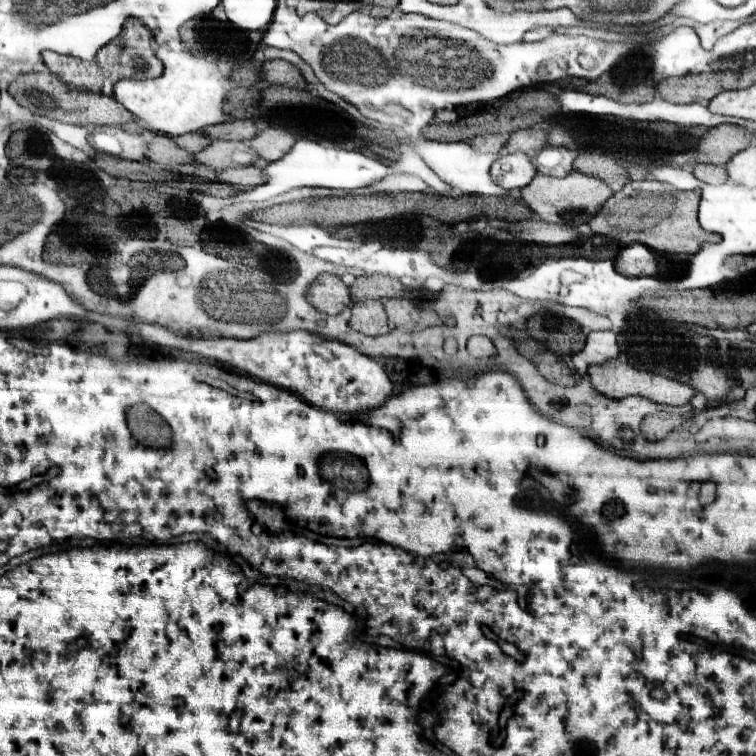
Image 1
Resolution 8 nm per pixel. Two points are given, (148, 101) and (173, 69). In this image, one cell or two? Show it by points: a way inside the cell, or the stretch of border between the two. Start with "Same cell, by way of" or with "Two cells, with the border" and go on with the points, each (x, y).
Same cell, by way of (172, 93)

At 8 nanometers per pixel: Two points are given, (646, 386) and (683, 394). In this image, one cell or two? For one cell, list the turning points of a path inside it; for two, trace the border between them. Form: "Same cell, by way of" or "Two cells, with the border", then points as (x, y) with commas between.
Same cell, by way of (664, 389)

